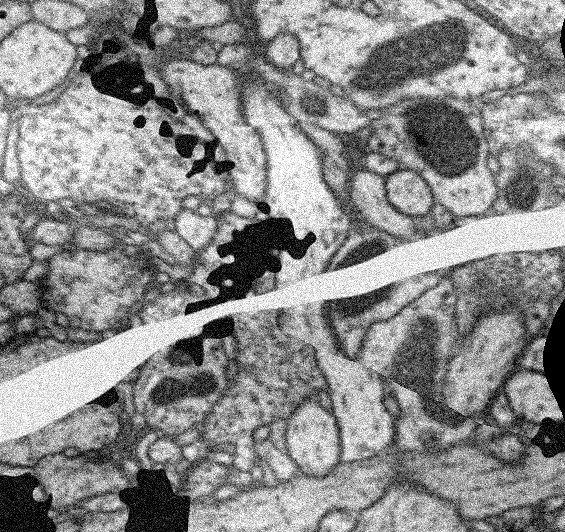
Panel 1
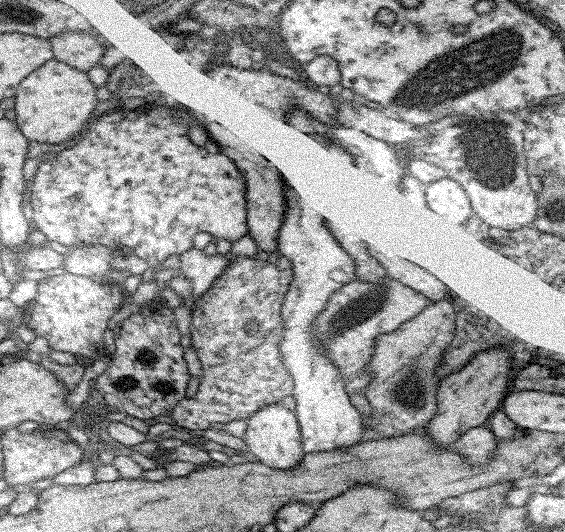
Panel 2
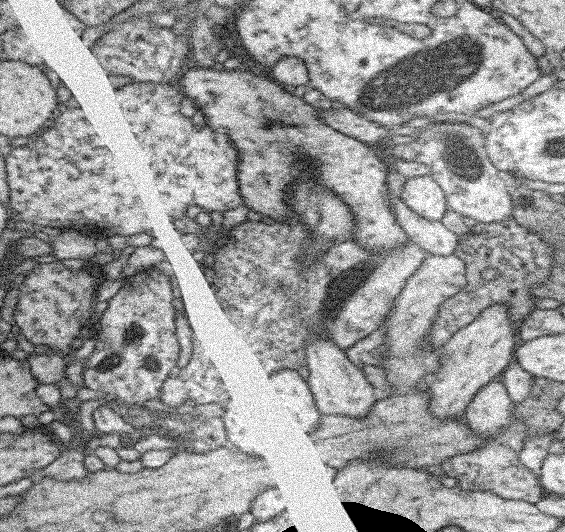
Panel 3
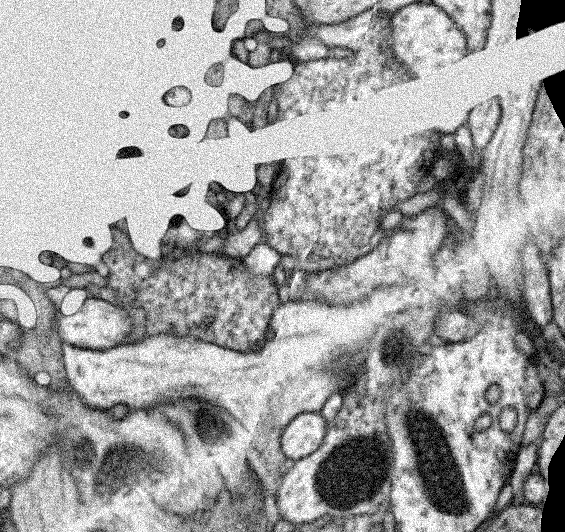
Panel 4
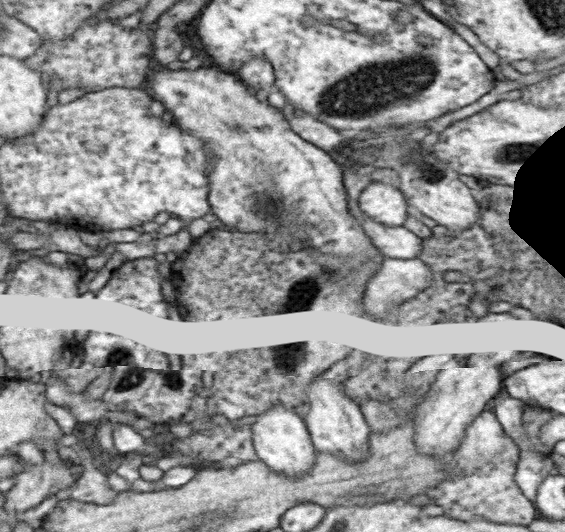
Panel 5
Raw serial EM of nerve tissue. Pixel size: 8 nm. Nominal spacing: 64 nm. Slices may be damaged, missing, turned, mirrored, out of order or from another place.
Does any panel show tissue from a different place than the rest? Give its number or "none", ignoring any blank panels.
none

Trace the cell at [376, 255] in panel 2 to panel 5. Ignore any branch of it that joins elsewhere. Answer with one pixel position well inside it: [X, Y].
[398, 242]

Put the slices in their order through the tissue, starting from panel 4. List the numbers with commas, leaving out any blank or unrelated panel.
4, 1, 2, 3, 5

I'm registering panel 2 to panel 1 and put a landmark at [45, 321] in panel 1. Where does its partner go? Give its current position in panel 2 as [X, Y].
[26, 342]

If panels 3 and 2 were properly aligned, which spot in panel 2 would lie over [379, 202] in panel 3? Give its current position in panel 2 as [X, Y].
[371, 251]

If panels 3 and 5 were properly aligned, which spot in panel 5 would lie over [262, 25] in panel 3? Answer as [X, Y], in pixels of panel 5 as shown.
[228, 20]

